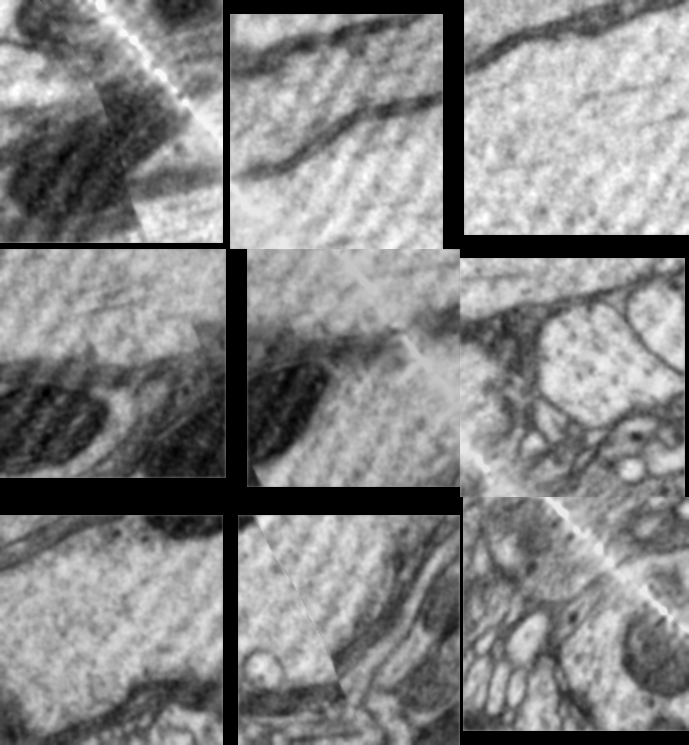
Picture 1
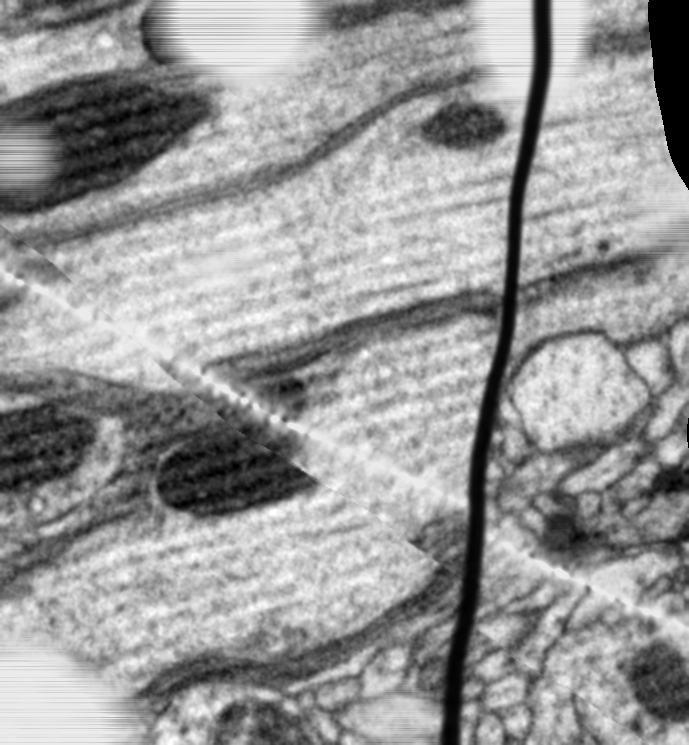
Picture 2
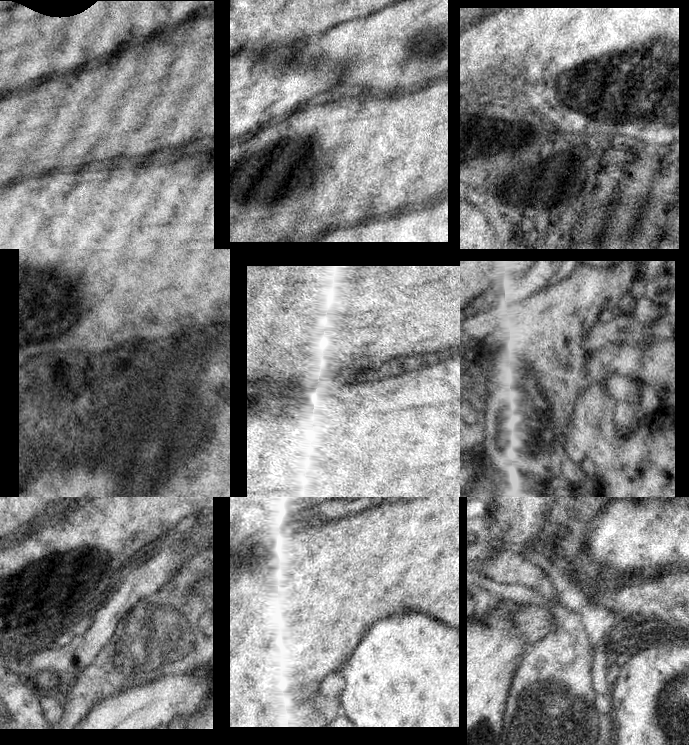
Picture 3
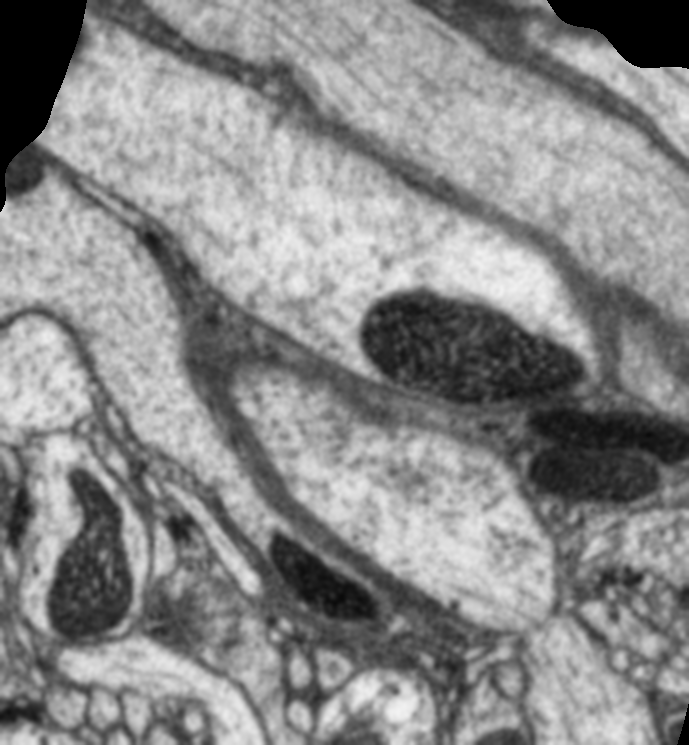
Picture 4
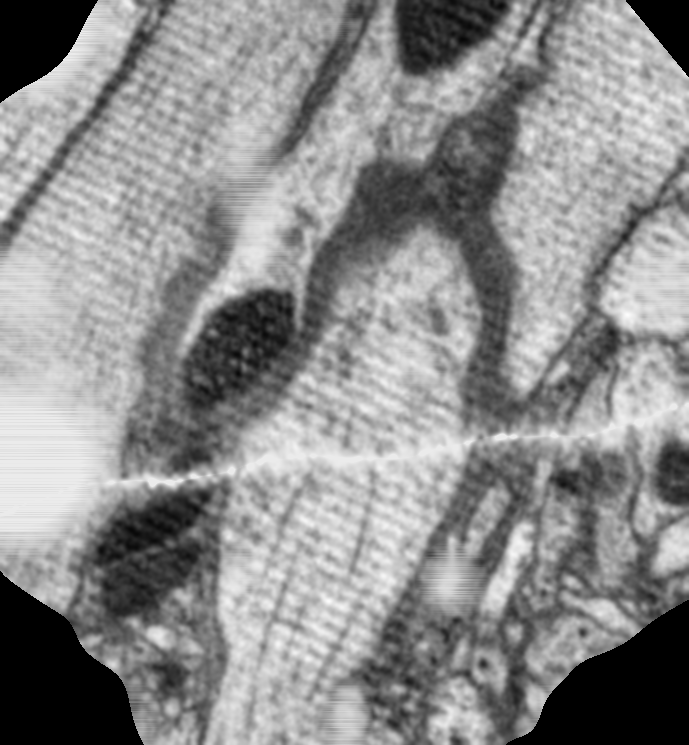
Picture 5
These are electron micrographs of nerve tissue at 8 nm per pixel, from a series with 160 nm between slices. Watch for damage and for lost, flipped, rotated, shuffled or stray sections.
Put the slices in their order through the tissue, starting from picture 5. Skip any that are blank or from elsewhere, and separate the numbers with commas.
5, 4, 3, 2, 1

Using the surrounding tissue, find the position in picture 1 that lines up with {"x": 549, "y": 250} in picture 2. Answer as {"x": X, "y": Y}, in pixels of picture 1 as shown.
{"x": 570, "y": 262}

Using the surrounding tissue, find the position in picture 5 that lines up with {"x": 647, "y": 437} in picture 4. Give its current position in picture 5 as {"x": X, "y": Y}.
{"x": 114, "y": 555}

